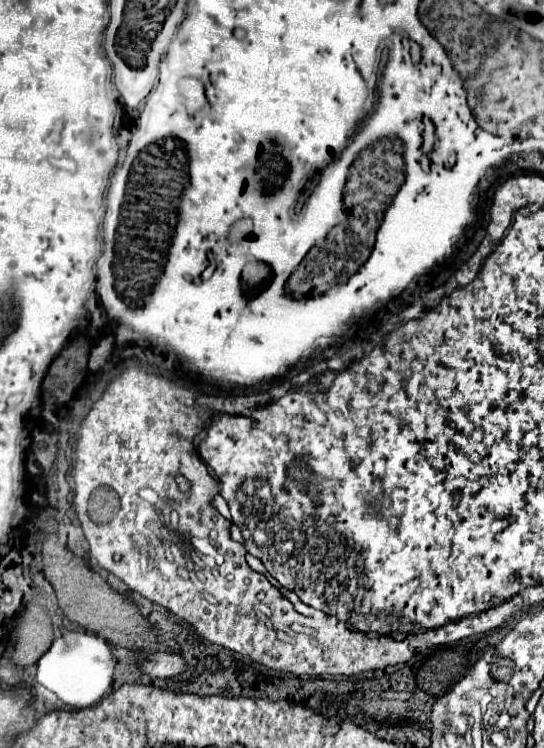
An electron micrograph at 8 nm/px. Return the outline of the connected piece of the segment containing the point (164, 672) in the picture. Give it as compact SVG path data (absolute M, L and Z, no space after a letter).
M156 653L156 659L146 659L142 663L142 671L150 677L176 677L186 669L184 659L180 655L172 655L172 653Z

